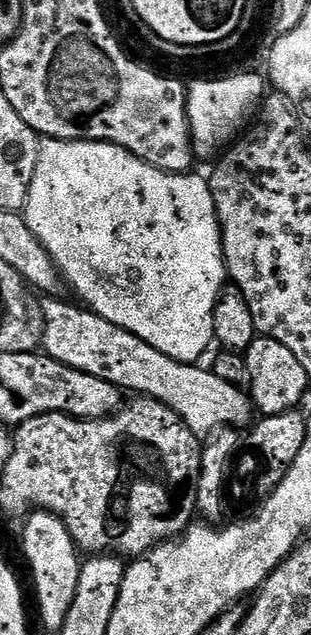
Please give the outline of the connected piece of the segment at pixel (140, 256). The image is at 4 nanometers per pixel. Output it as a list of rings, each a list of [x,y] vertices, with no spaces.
[[[42,137],[37,152],[35,176],[31,180],[29,195],[23,207],[23,217],[27,228],[35,232],[37,239],[47,248],[52,255],[68,285],[83,298],[84,305],[94,314],[111,320],[119,328],[139,336],[151,348],[159,348],[163,356],[171,356],[171,360],[191,362],[194,364],[202,361],[205,349],[214,345],[213,313],[215,304],[227,286],[227,271],[225,269],[225,253],[221,243],[221,221],[217,215],[217,205],[209,187],[208,177],[200,178],[197,172],[187,174],[172,174],[163,172],[127,152],[122,146],[110,142],[68,142],[58,138]]]

